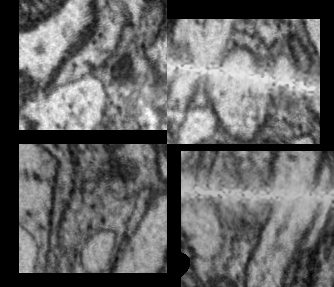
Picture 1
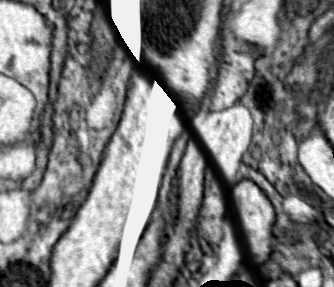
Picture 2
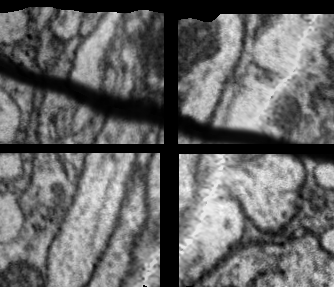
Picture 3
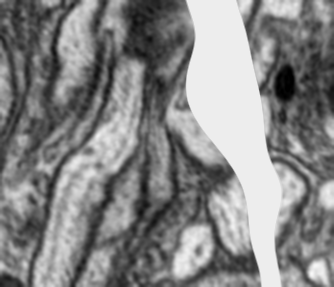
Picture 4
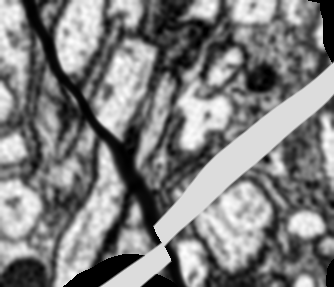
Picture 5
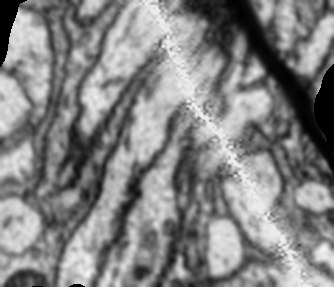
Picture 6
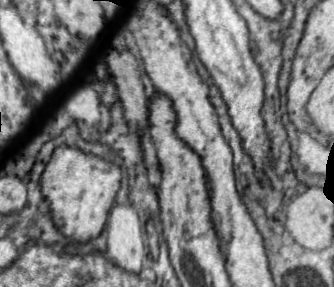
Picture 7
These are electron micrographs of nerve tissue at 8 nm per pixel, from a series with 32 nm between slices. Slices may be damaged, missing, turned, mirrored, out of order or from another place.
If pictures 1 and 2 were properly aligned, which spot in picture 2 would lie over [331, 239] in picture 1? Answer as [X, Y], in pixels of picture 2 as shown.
[175, 215]

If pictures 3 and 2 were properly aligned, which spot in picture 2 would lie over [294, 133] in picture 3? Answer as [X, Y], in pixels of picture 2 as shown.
[270, 116]

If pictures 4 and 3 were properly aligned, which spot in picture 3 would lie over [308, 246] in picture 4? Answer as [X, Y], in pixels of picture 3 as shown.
[320, 217]

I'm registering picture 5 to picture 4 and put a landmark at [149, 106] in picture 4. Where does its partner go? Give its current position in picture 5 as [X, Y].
[154, 94]

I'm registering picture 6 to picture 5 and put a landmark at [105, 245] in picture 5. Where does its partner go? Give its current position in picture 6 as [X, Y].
[106, 261]

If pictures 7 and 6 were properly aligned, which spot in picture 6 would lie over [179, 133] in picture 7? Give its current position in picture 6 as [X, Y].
[163, 143]

